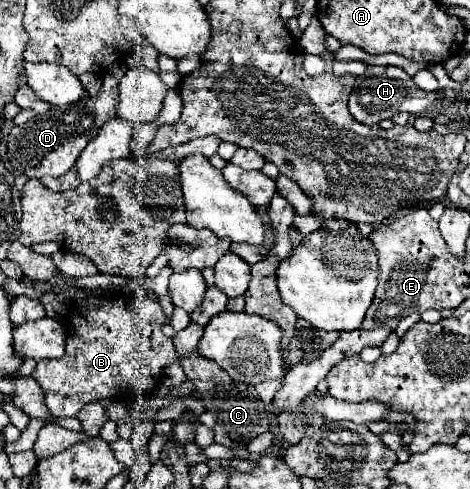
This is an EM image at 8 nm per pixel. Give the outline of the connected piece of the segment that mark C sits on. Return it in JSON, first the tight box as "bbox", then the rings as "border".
{"bbox":[174,324,274,448],"border":[[[190,324],[186,330],[178,332],[174,336],[174,346],[180,358],[180,364],[184,368],[184,374],[188,376],[188,380],[196,386],[198,394],[204,398],[204,406],[208,412],[214,414],[216,418],[216,426],[214,426],[214,440],[216,444],[228,446],[228,448],[238,448],[238,446],[246,446],[250,440],[254,440],[256,436],[260,436],[262,432],[268,432],[272,428],[274,422],[274,410],[270,404],[264,404],[254,386],[246,386],[242,382],[236,382],[228,376],[228,372],[224,372],[218,364],[214,364],[212,360],[206,360],[202,356],[196,354],[196,346],[198,340],[204,332],[204,326],[196,326]]]}

